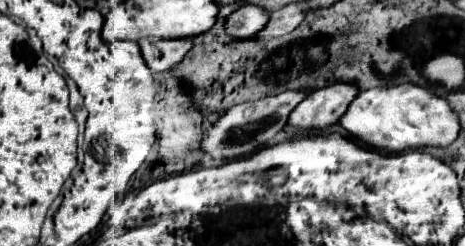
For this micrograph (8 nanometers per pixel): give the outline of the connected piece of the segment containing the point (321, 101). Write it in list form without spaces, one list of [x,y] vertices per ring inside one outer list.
[[[334,83],[318,89],[292,111],[288,125],[300,129],[326,129],[346,113],[356,95],[358,87],[352,83]]]

